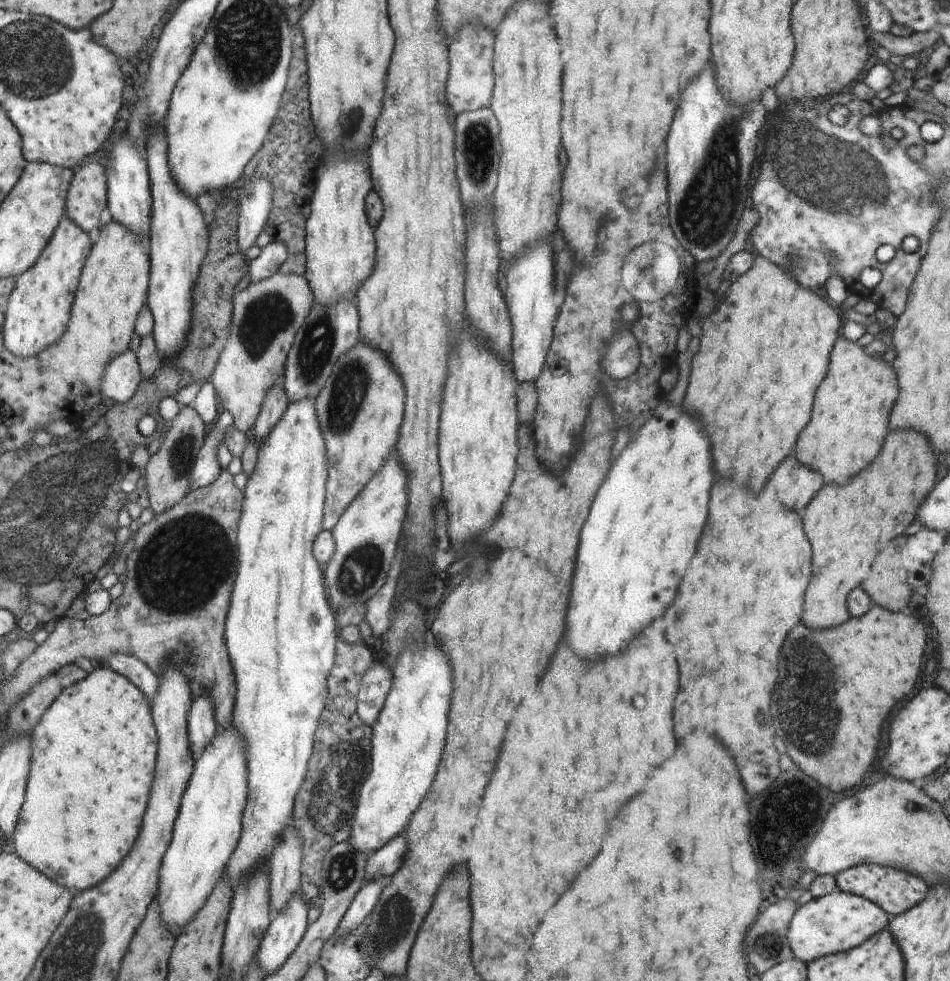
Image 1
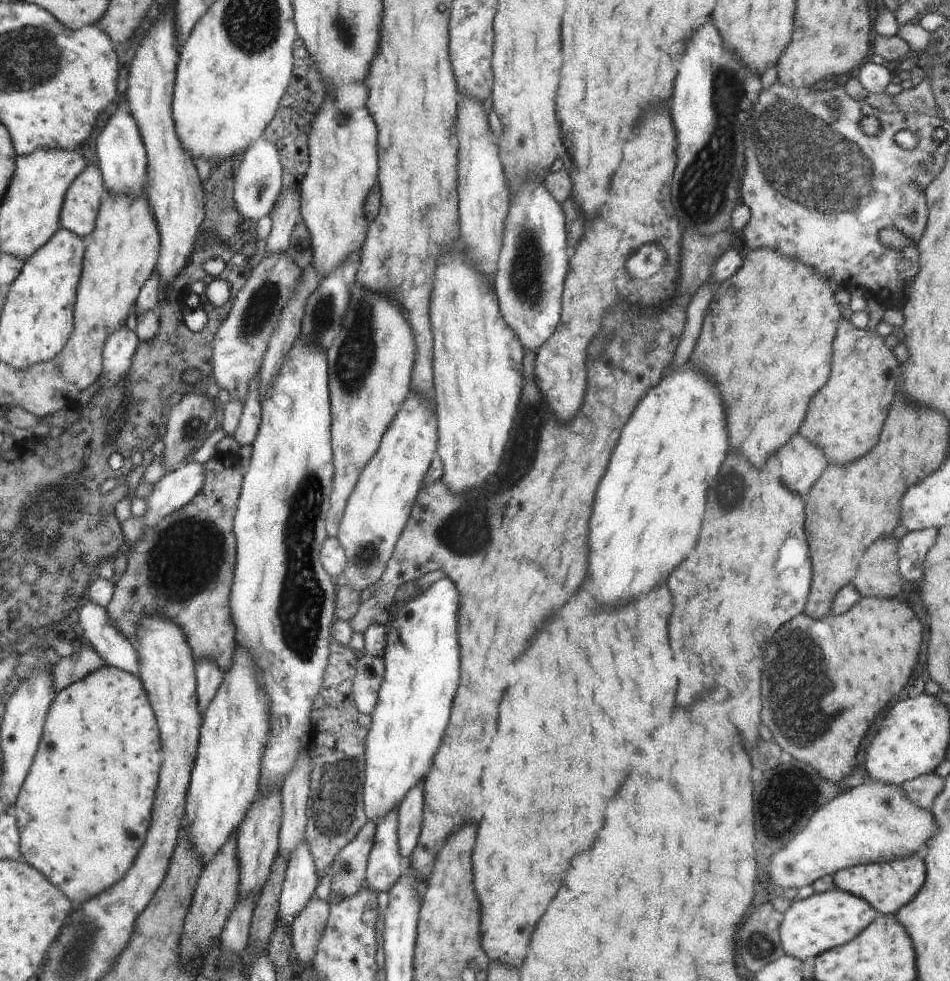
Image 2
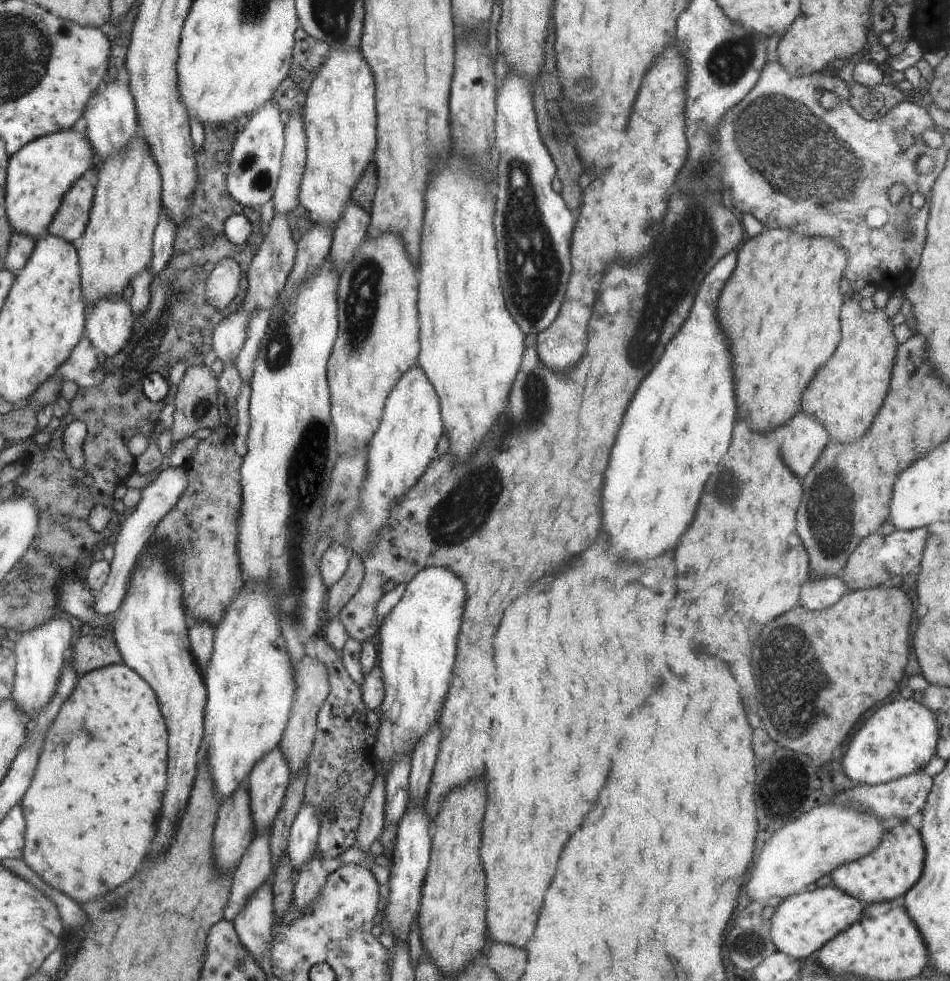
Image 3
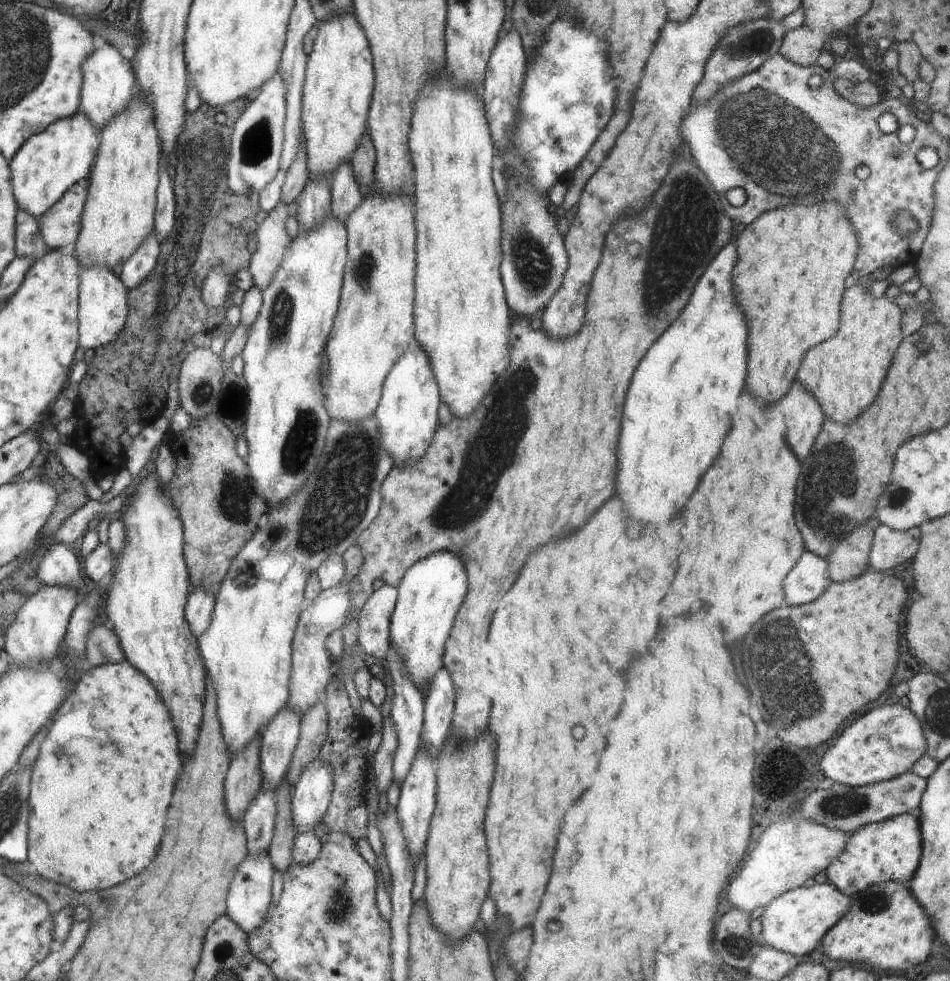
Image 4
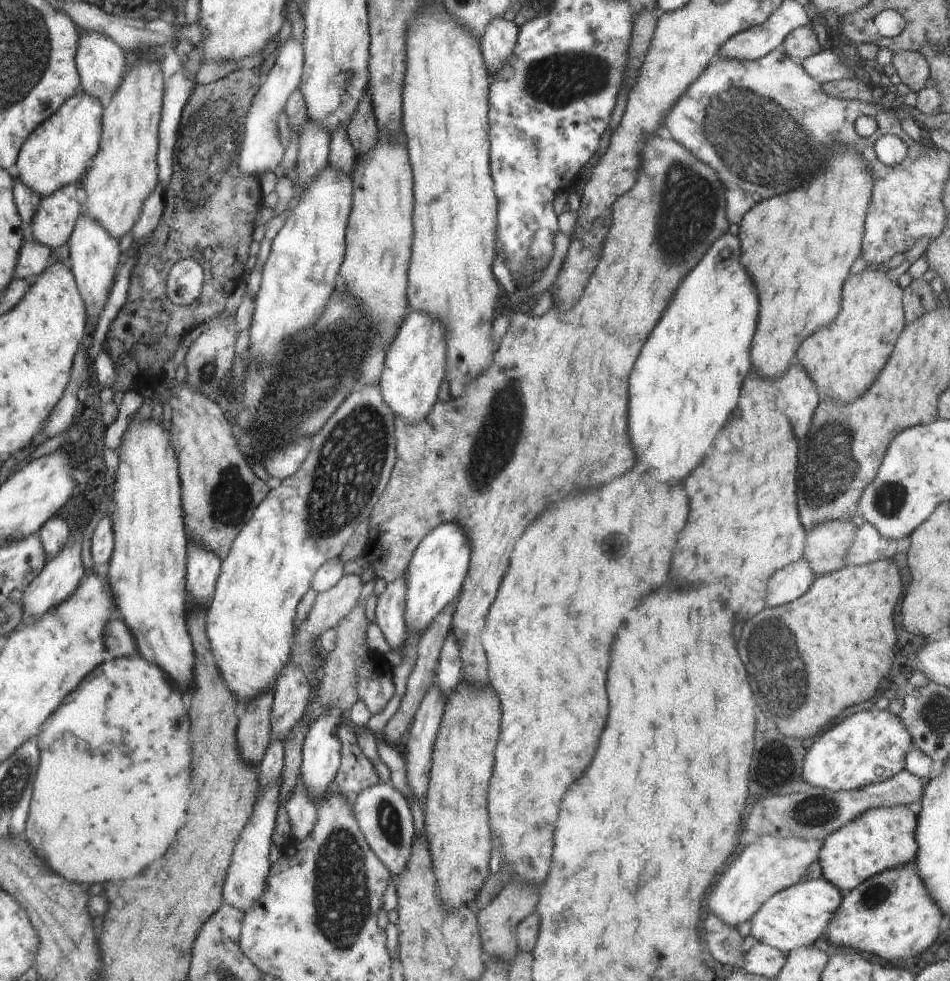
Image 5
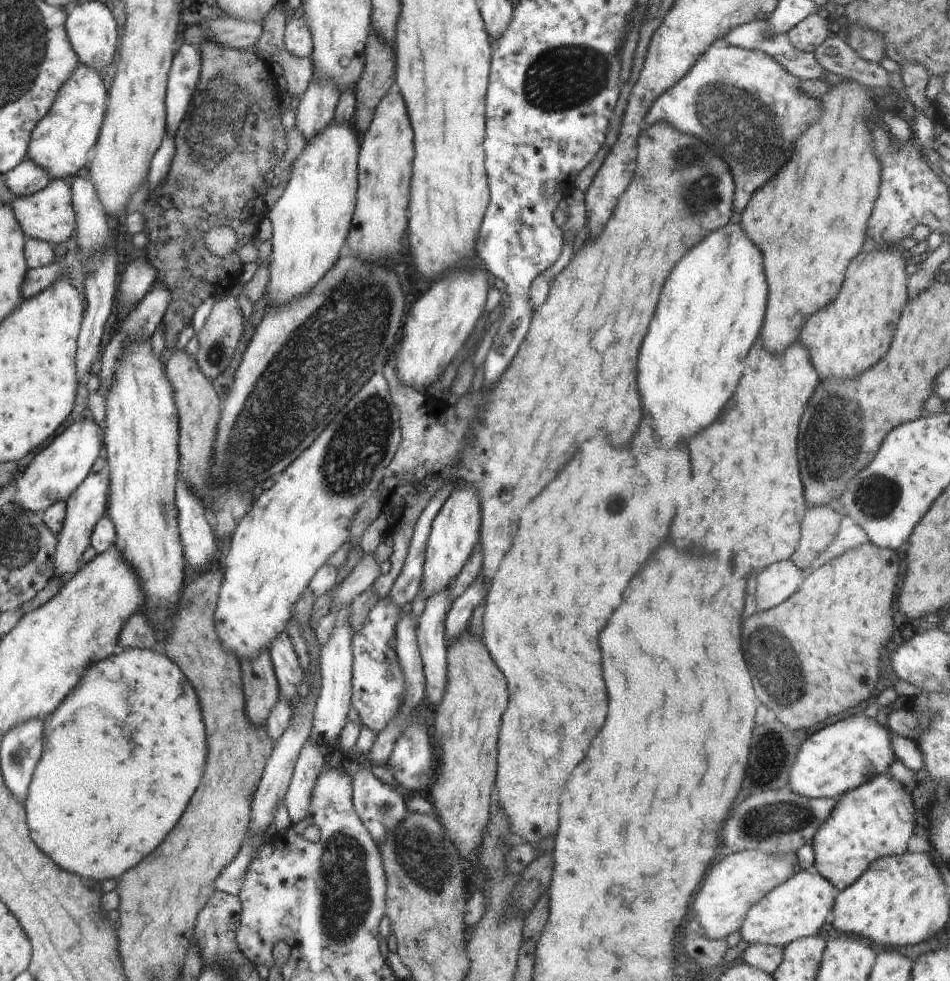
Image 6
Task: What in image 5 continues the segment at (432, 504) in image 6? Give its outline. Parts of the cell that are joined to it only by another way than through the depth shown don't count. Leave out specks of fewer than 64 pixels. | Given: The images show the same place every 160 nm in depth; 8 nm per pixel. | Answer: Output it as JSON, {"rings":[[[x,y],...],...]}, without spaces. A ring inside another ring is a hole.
{"rings":[[[407,572],[390,584],[377,598],[376,624],[380,627],[391,650],[403,649],[404,654],[408,630],[404,620],[405,576]]]}

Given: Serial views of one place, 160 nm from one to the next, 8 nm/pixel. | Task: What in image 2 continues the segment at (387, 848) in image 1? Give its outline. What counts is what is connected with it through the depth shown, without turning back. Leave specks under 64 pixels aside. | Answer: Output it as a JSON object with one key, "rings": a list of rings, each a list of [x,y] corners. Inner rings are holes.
{"rings":[[[423,782],[412,787],[397,808],[397,843],[400,856],[405,861],[414,852],[423,825]]]}

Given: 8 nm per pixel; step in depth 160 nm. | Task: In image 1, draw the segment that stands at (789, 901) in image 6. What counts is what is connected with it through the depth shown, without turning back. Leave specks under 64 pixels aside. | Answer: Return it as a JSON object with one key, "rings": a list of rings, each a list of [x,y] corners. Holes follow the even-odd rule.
{"rings":[[[838,890],[798,906],[789,922],[787,939],[793,956],[809,963],[824,955],[845,954],[859,947],[880,931],[887,930],[891,918],[871,900]]]}

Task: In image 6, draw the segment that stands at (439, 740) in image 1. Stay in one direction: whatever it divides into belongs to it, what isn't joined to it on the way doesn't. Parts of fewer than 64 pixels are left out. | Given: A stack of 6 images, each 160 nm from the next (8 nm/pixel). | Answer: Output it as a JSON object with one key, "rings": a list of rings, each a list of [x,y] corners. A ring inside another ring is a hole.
{"rings":[[[460,487],[454,488],[431,524],[420,585],[422,594],[427,600],[432,595],[446,591],[455,581],[464,563],[472,554],[474,546],[479,543],[480,525],[480,501],[476,491]]]}

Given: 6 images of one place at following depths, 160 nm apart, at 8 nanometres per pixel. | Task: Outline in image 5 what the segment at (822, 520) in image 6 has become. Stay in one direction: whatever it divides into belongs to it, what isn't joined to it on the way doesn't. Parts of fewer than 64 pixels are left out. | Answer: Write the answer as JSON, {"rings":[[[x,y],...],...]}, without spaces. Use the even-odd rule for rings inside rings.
{"rings":[[[828,521],[807,532],[803,552],[819,577],[840,570],[847,565],[847,552],[854,542],[857,526],[852,521]]]}

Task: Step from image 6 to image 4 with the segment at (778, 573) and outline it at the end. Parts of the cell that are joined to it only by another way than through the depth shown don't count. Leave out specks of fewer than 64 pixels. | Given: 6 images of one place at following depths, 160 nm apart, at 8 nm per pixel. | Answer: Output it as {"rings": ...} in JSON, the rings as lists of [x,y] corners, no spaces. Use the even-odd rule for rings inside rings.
{"rings":[[[804,551],[792,570],[784,577],[784,604],[803,605],[819,599],[832,582],[828,574],[828,560]]]}

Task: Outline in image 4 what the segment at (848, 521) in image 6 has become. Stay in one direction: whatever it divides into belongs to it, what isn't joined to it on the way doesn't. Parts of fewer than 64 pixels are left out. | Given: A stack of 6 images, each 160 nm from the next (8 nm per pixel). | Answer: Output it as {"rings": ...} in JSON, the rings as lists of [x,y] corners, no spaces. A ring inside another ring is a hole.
{"rings":[[[882,523],[873,534],[869,566],[875,571],[891,572],[895,566],[914,558],[920,544],[920,530],[896,530]]]}

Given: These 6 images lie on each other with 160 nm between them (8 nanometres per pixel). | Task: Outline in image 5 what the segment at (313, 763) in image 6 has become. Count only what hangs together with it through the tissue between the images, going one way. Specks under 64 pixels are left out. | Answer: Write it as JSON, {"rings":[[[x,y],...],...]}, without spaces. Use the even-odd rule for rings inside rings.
{"rings":[[[299,784],[285,802],[285,809],[289,816],[293,839],[303,841],[312,834],[317,821],[317,805],[312,801],[305,787]]]}

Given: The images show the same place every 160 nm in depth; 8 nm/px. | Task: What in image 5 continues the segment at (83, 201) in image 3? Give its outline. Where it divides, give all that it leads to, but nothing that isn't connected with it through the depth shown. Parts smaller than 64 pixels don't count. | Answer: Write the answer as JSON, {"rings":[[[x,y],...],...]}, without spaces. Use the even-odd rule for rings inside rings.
{"rings":[[[77,183],[63,186],[50,197],[40,201],[38,210],[31,220],[33,237],[49,248],[58,248],[71,238],[74,222],[80,214],[80,202],[76,200]]]}

